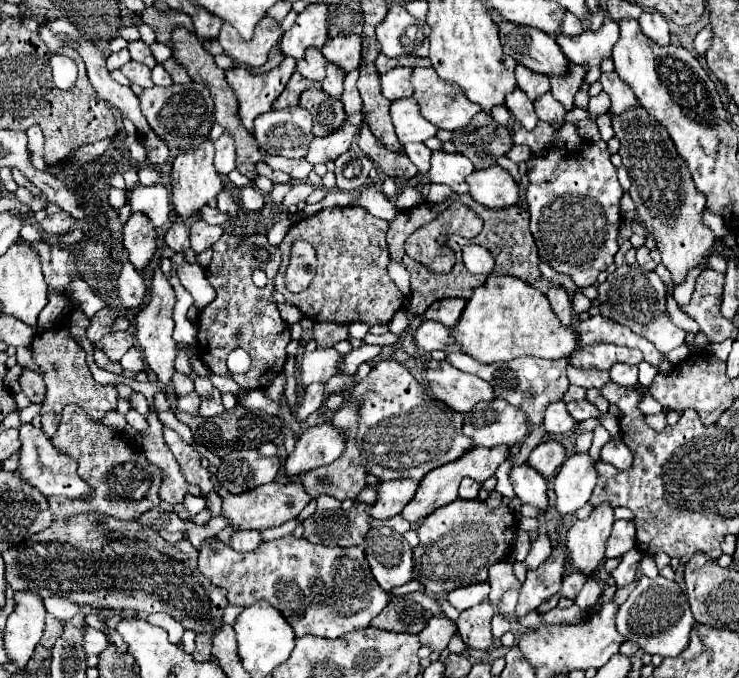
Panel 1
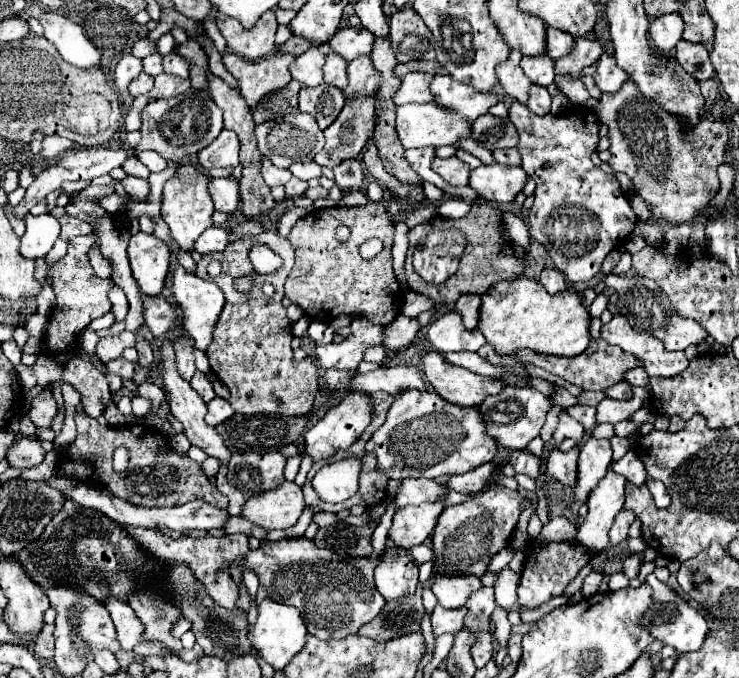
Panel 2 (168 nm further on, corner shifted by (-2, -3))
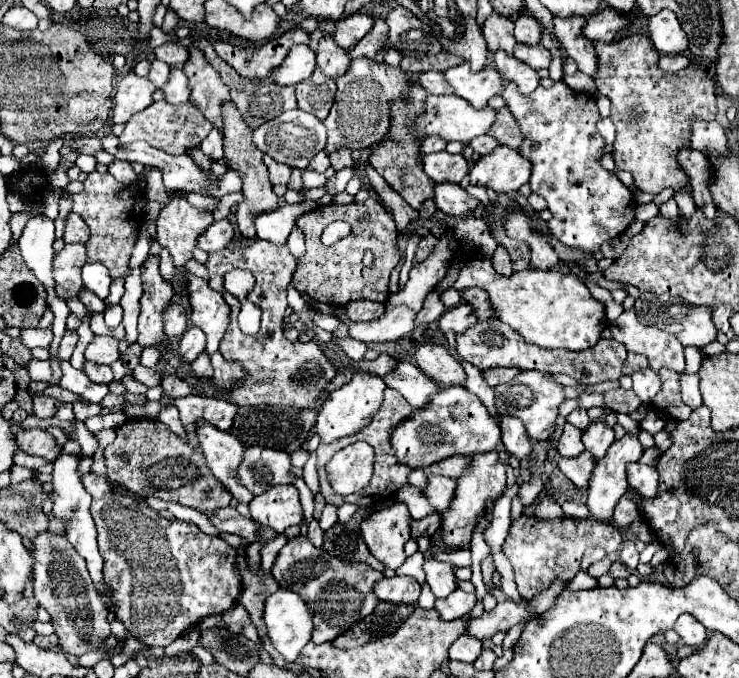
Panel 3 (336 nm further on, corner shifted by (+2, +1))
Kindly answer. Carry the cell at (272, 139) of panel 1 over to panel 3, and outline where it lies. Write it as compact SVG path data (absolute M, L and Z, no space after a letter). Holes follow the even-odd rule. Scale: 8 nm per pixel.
M301 109L285 111L279 117L263 123L261 127L257 127L253 131L253 143L255 143L255 147L259 147L259 151L271 155L275 161L281 161L281 163L285 163L289 167L297 167L297 169L305 169L309 159L315 157L319 151L323 151L325 139L327 139L325 125L315 115L305 113Z

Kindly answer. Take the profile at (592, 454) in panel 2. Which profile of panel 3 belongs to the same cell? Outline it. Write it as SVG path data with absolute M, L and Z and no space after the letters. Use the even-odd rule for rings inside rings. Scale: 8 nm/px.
M595 421L583 431L583 445L593 455L595 463L605 457L609 445L613 443L613 429L607 427L603 421Z

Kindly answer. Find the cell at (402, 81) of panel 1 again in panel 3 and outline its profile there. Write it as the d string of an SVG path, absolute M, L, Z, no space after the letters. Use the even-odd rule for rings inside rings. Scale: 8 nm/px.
M425 71L425 73L419 73L417 75L417 81L431 95L447 95L447 93L453 91L449 87L449 83L443 79L443 73L441 71Z

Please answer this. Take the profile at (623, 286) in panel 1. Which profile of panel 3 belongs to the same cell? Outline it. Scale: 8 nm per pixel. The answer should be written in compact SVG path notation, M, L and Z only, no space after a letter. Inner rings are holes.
M641 291L639 299L635 301L635 311L637 311L637 319L643 325L649 327L659 327L671 335L675 335L685 347L693 345L693 347L705 347L711 341L715 341L717 337L717 329L711 321L711 309L707 307L697 307L697 305L689 305L687 301L679 299L679 297L671 297L671 295L651 295L649 291Z

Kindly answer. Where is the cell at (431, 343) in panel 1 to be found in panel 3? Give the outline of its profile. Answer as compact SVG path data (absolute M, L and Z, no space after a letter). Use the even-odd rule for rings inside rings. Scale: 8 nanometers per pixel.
M459 303L457 307L447 309L439 317L437 327L439 327L439 333L441 335L447 335L447 333L463 335L463 331L467 331L475 323L477 323L477 319L475 319L475 311L471 309L471 305L469 303Z

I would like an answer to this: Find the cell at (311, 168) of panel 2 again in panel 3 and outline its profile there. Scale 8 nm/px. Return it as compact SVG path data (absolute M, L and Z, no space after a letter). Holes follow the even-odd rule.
M319 151L319 155L315 155L307 165L307 169L319 171L319 173L325 173L327 167L329 167L329 159L327 159L327 155L323 155L323 151Z

